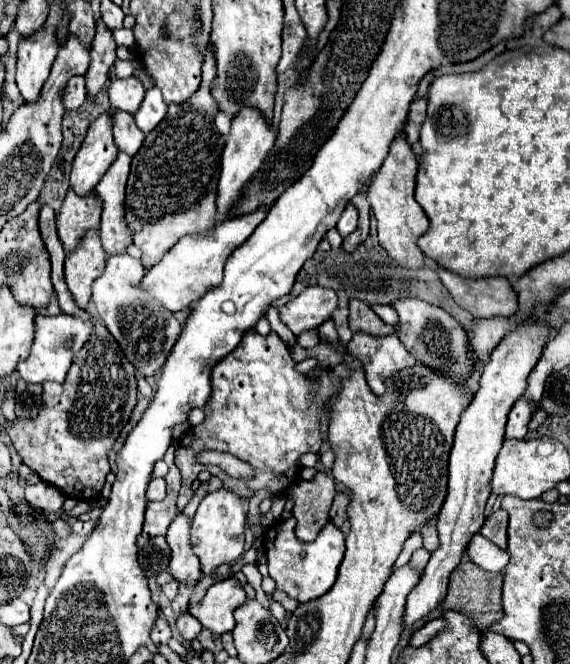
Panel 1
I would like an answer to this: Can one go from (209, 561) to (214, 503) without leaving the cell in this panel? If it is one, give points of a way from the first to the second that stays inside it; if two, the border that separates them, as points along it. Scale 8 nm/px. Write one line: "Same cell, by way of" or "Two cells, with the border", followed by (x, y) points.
Same cell, by way of (213, 532)

